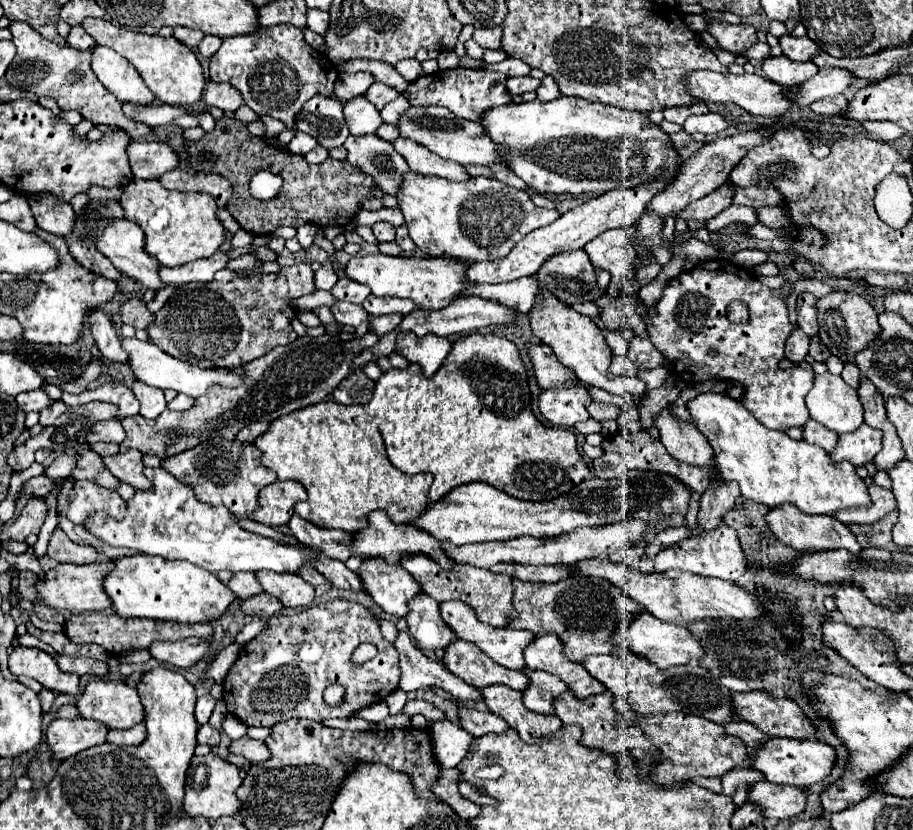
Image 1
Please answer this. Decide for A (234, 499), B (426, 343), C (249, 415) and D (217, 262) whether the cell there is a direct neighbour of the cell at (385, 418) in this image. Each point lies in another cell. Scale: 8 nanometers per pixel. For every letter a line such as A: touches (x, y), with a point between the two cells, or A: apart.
A: touches (262, 463)
B: touches (438, 369)
C: touches (300, 409)
D: apart

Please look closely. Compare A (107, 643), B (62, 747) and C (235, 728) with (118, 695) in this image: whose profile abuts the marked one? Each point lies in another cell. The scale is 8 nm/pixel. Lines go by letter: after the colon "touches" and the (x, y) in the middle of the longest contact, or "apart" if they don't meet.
A: apart
B: touches (96, 720)
C: apart

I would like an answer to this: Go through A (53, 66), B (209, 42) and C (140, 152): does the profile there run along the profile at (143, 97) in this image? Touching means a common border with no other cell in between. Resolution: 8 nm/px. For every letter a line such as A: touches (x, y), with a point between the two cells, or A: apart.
A: touches (101, 82)
B: apart
C: apart

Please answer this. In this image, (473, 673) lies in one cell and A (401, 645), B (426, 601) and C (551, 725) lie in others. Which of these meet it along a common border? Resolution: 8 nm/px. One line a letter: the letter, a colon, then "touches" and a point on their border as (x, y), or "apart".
A: touches (459, 677)
B: touches (450, 643)
C: touches (505, 685)

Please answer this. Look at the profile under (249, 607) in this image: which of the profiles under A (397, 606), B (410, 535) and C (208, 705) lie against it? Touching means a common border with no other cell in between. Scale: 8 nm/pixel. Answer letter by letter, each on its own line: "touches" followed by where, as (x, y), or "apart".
A: apart
B: apart
C: apart

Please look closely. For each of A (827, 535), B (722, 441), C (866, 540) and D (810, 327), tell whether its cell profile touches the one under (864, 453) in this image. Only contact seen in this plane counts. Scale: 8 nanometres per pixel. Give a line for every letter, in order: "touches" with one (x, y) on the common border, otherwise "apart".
A: apart
B: touches (840, 462)
C: apart
D: apart

